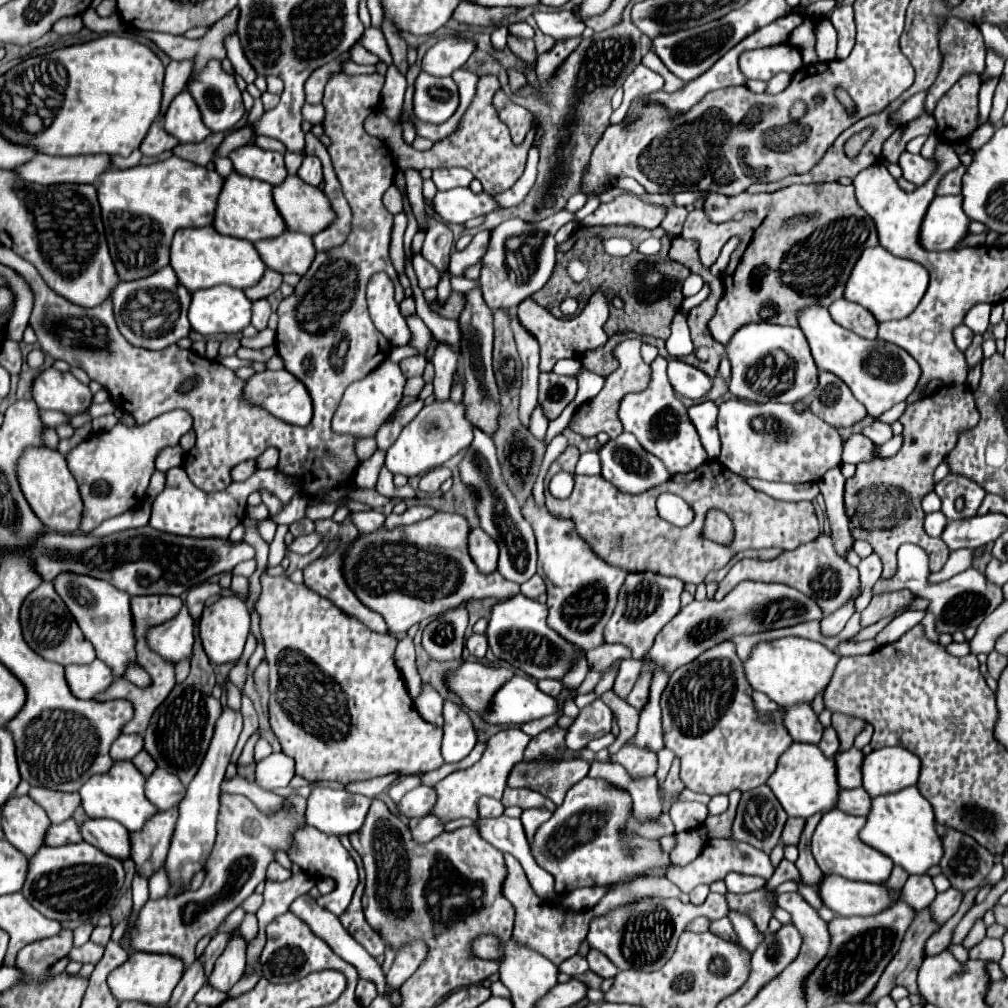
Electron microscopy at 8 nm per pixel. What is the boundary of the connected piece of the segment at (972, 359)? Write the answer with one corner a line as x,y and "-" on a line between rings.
975,336
973,342
971,342
971,346
965,350
965,358
967,358
969,368
983,360
983,354
981,354
981,342
983,342
983,336

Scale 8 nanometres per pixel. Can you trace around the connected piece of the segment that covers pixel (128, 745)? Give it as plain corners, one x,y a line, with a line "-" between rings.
133,734
133,736
119,736
111,744
109,754
113,760
131,760
135,754
139,754
139,750
143,750
143,736

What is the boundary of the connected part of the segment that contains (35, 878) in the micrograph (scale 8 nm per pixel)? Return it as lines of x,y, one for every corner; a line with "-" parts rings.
87,842
57,848
43,846
29,858
27,878
21,894
35,910
39,910
47,918
59,922
97,922
101,914
109,914
115,906
117,896
123,888
123,880
123,864

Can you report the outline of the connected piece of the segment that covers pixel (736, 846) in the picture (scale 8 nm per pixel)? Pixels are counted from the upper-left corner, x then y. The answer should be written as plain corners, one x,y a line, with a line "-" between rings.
709,840
699,854
699,884
711,884
729,872
771,878
773,866
767,854
737,840

